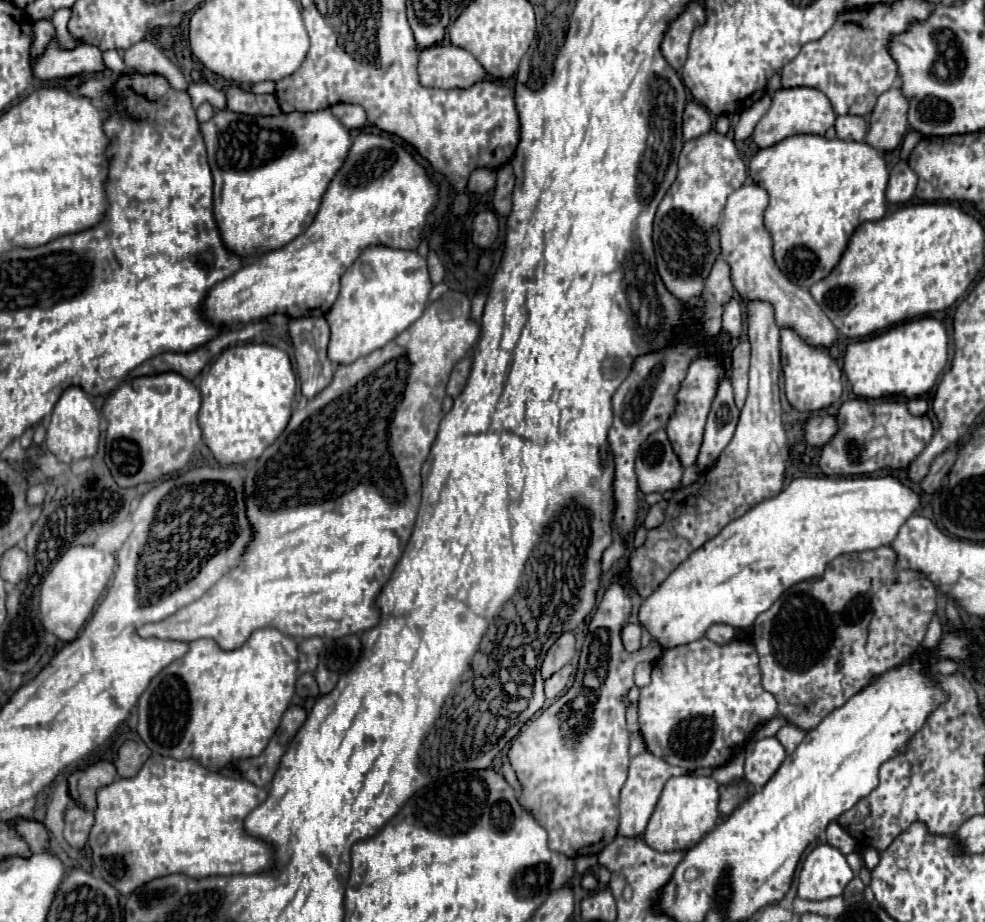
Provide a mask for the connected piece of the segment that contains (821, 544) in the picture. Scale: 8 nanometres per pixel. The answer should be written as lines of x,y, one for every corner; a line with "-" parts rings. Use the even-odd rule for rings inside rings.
800,477
794,479
778,497
762,501
744,517
730,521
712,541
704,543
684,563
680,563
664,583
640,605
640,625
662,649
674,649
704,639
712,625
730,625
748,631
756,617
794,583
818,577
826,563
842,553
876,549
890,545
904,521
918,507
920,497
894,477

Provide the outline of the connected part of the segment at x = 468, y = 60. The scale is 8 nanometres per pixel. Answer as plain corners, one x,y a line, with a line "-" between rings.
434,45
420,51
420,63
418,63
420,83
426,87
440,87
440,89
468,89
476,85
478,81
486,79
484,67
476,61
476,57
456,45

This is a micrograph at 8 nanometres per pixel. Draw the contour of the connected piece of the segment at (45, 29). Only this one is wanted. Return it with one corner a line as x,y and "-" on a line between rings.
42,19
34,23
34,39
32,39
32,55
40,55
44,51
44,47
48,45
48,41
54,35
54,27
50,25
50,21

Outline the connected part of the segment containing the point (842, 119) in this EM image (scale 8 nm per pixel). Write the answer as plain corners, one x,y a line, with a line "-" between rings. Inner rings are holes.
840,115
836,119
836,133
844,141
864,141
868,125
860,115

